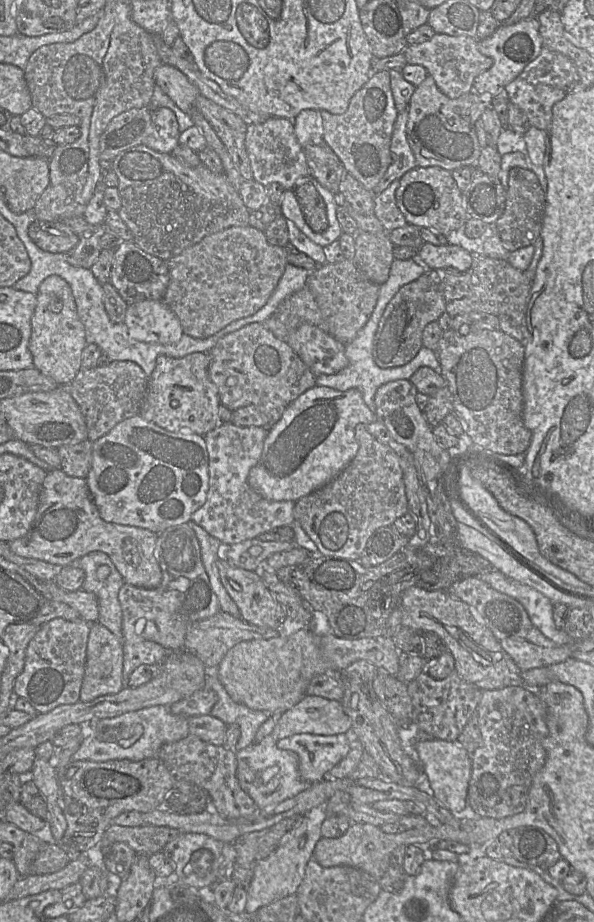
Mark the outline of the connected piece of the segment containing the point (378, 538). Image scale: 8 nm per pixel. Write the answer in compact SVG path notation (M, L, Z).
M392 526L377 529L369 538L359 562L362 566L375 567L407 546L409 538L399 534Z

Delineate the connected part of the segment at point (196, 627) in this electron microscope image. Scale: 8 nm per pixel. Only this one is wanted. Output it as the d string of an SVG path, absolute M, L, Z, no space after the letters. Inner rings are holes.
M219 611L215 615L192 623L185 636L185 651L198 656L207 668L217 668L227 652L242 641L253 639L271 639L279 636L277 629L262 628L247 623L242 618L236 618L226 612Z

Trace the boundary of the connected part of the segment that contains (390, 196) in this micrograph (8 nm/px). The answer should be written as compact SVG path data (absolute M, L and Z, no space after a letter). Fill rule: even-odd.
M395 180L382 193L374 197L374 214L386 232L411 225L397 206L396 191L399 186L400 181Z

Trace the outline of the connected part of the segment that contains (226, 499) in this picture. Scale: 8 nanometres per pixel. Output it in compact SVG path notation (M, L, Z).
M222 423L204 435L209 457L209 486L206 502L192 514L191 520L204 528L223 546L258 538L260 534L294 521L293 501L269 501L248 484L248 475L262 454L268 428L239 427Z

